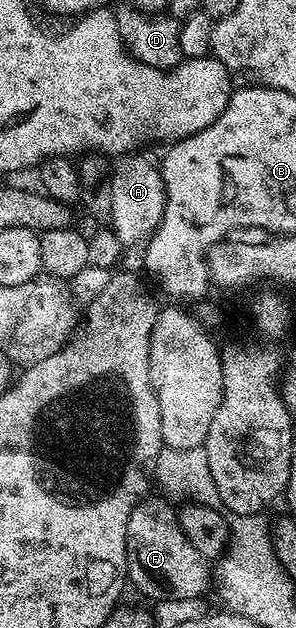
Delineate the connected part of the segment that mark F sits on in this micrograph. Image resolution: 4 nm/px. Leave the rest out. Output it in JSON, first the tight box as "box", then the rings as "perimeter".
{"box":[126,496,213,600],"perimeter":[[[148,496],[142,502],[138,502],[133,508],[133,512],[129,516],[129,524],[127,525],[127,569],[126,577],[144,594],[152,600],[160,599],[177,599],[191,598],[198,599],[201,594],[210,587],[213,582],[213,570],[209,565],[208,559],[201,556],[201,552],[197,552],[197,548],[193,548],[187,542],[185,532],[179,526],[179,516],[176,507],[171,507],[166,497]]]}

